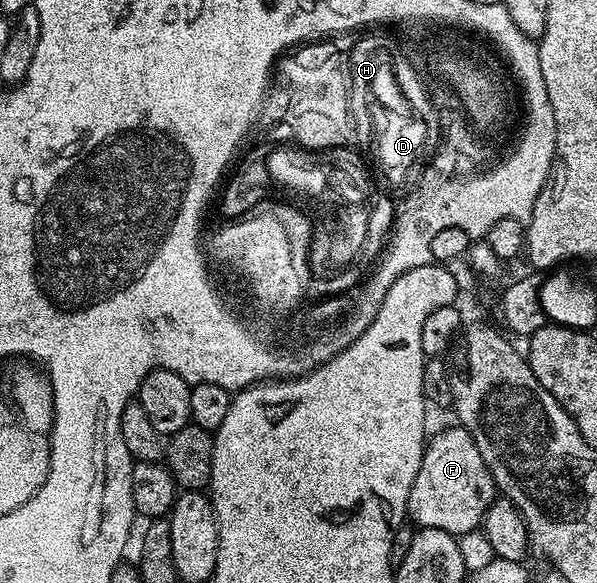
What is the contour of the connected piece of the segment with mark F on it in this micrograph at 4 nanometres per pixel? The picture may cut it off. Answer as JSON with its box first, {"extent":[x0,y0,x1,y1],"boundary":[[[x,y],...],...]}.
{"extent":[407,427,494,535],"boundary":[[[454,427],[428,438],[419,475],[415,475],[415,483],[411,483],[407,513],[410,518],[413,516],[418,521],[416,524],[422,529],[438,529],[454,535],[464,535],[474,532],[484,522],[486,507],[492,503],[494,496],[493,476],[487,463],[483,463],[483,455],[479,455],[479,447],[475,447],[475,439],[471,439],[466,429]]]}

